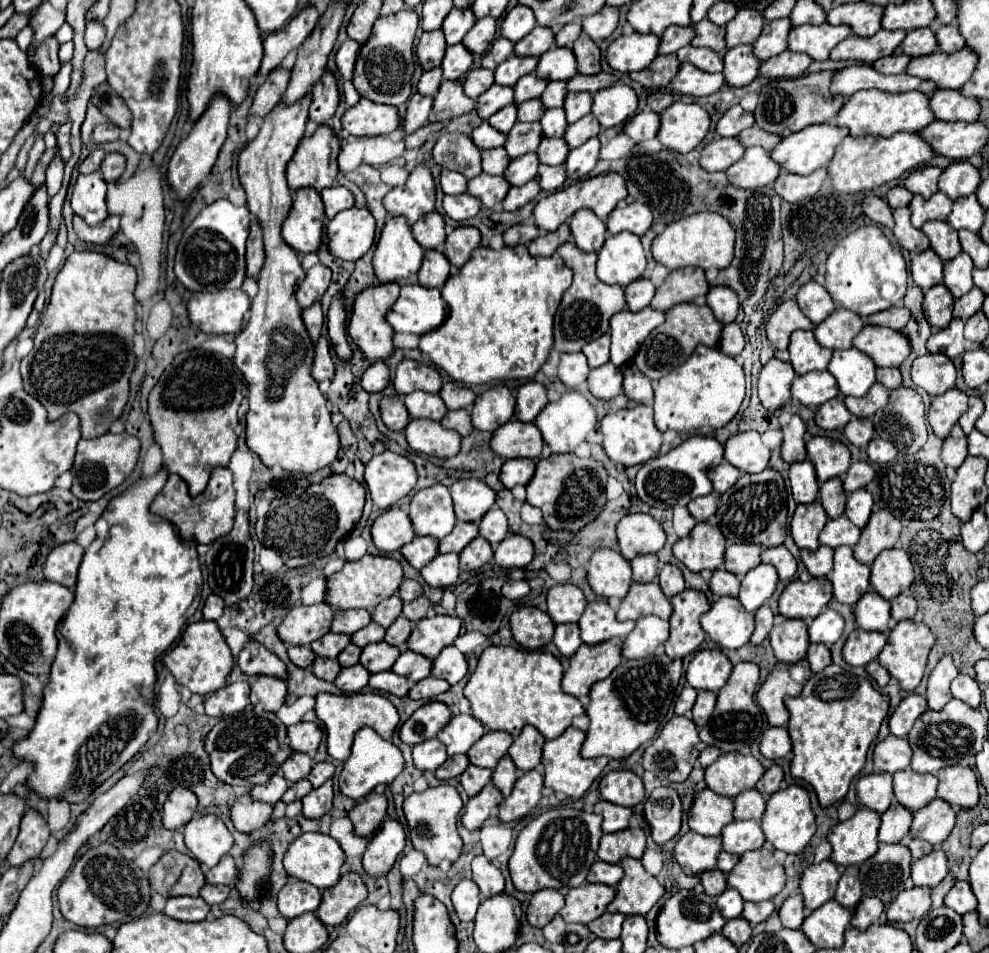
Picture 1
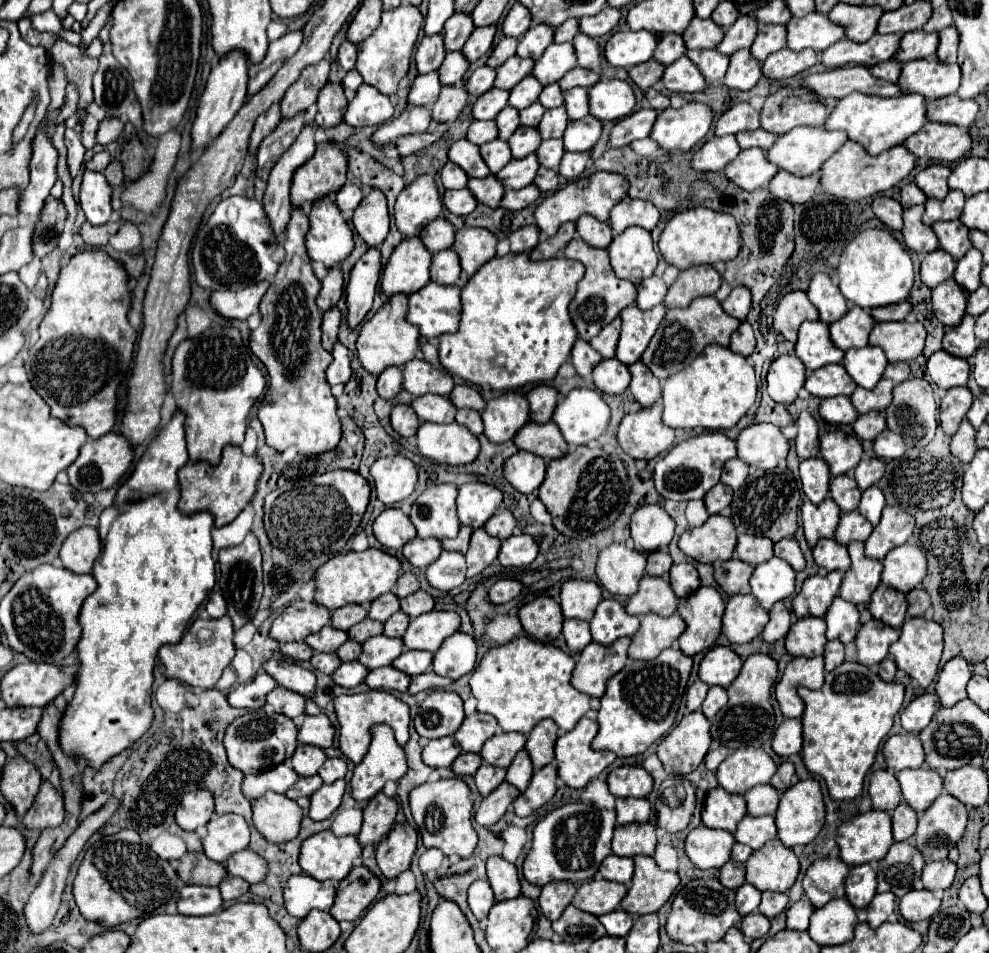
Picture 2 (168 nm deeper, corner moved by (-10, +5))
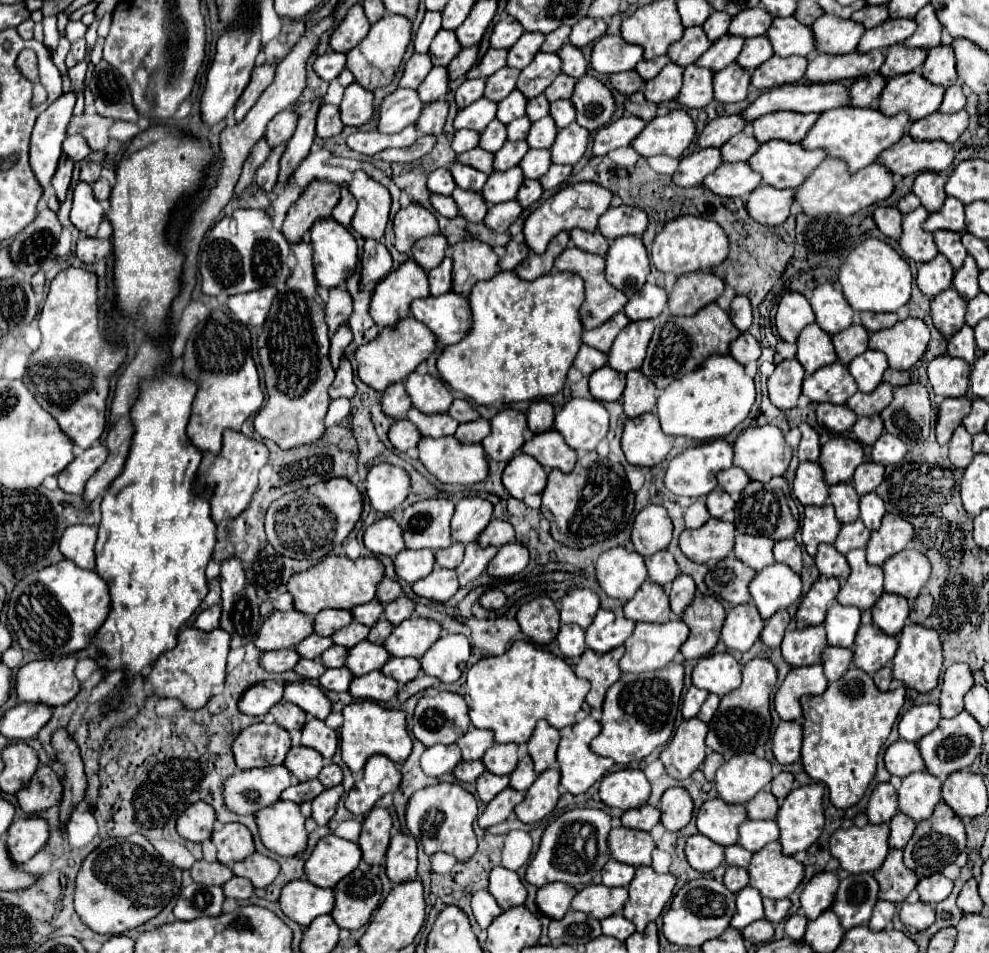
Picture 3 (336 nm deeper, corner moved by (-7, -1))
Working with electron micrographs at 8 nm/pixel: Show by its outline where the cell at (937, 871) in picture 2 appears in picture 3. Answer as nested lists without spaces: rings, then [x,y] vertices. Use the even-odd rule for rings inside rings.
[[[936,872],[936,874],[930,874],[930,876],[922,878],[918,882],[916,890],[918,890],[922,902],[926,902],[926,904],[938,904],[938,902],[942,902],[944,898],[950,896],[950,892],[952,892],[952,880],[948,880],[944,874]]]

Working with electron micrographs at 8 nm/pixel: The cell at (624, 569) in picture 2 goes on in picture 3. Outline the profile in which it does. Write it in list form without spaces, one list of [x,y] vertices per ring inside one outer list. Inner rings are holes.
[[[616,546],[616,548],[610,548],[606,550],[598,562],[596,562],[596,578],[598,578],[598,584],[600,588],[612,596],[612,598],[618,598],[622,602],[630,600],[636,590],[640,588],[640,584],[646,580],[646,566],[644,566],[644,558],[636,552],[628,552],[624,546]]]

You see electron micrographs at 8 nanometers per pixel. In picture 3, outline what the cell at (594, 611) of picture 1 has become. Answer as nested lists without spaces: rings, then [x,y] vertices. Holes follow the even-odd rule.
[[[600,608],[594,622],[586,630],[586,644],[598,654],[610,652],[632,636],[634,626],[636,624],[632,620]]]

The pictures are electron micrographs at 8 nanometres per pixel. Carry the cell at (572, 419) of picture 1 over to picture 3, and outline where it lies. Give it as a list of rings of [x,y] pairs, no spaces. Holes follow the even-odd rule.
[[[572,398],[556,416],[554,428],[574,450],[594,450],[608,432],[608,412],[594,398]]]

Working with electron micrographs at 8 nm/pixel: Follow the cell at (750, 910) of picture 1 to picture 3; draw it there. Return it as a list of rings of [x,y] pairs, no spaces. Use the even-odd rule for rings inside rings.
[[[764,898],[764,918],[770,920],[772,924],[778,924],[790,910],[790,900],[768,900]]]

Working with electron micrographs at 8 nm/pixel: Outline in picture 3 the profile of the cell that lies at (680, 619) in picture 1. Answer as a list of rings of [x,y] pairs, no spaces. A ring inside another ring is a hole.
[[[696,596],[692,600],[692,604],[682,614],[682,620],[690,628],[690,636],[680,648],[686,660],[702,658],[712,652],[720,640],[724,618],[724,606],[714,596]]]

